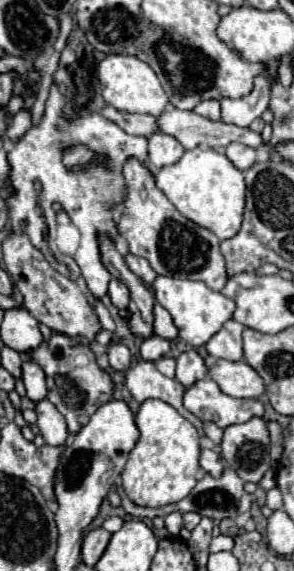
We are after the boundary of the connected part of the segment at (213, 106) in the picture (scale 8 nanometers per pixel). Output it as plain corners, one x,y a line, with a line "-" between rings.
210,99
210,101
204,101
200,105
194,107
194,113
206,117
206,119
212,119
212,121
218,121
220,119
220,103
216,99

